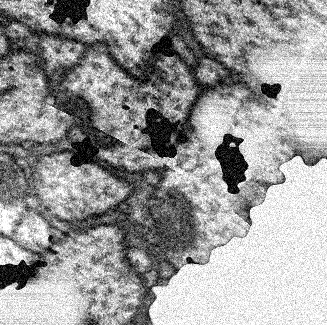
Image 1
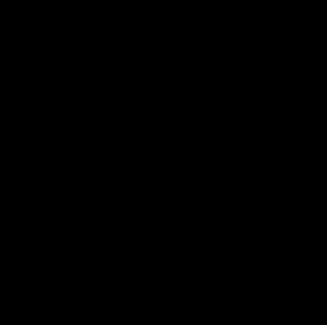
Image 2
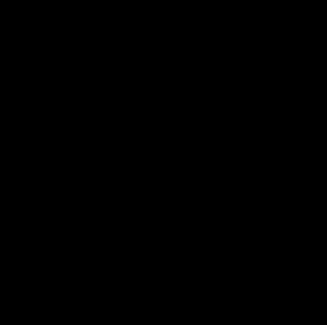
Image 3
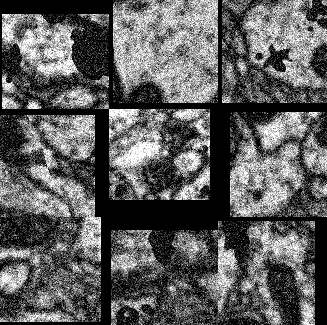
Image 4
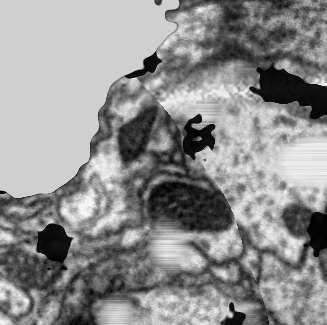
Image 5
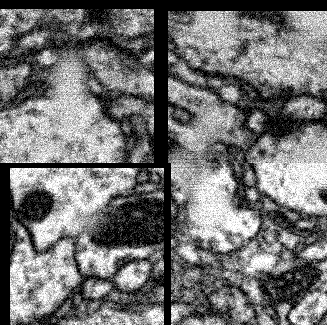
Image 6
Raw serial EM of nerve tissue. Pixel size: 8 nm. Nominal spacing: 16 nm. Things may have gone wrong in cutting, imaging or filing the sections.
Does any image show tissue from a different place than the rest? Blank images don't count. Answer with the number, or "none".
1

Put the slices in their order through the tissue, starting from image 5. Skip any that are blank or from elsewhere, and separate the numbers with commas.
5, 6, 4

